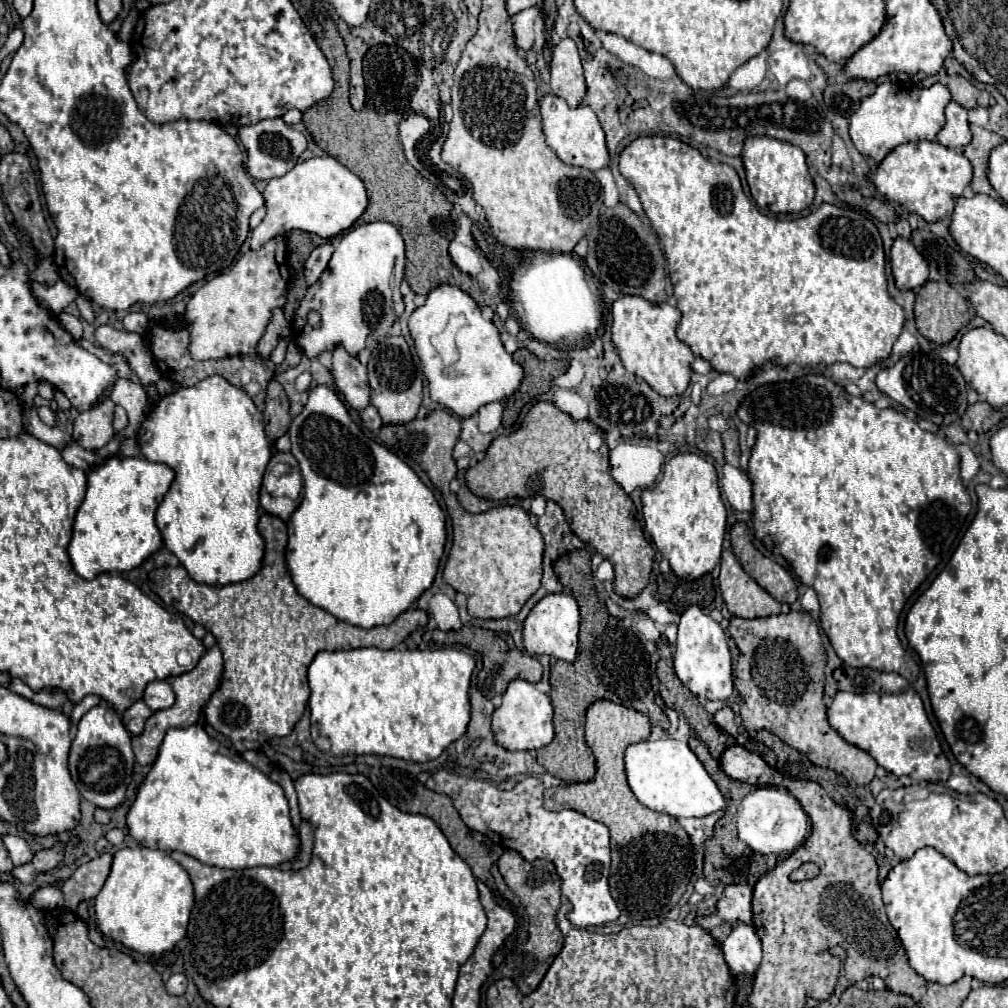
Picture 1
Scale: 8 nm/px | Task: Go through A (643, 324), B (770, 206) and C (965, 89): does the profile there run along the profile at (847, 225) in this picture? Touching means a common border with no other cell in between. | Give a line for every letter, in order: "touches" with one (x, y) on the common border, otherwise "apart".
A: touches (678, 337)
B: touches (764, 212)
C: apart

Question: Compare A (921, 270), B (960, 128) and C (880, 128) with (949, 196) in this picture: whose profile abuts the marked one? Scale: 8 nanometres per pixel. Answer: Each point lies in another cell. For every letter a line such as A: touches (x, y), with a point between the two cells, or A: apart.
A: apart
B: touches (948, 147)
C: touches (905, 143)

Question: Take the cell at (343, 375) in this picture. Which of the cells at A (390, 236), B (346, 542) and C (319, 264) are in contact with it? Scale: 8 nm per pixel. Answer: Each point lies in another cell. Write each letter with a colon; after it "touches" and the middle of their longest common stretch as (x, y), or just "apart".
A: touches (345, 350)
B: touches (342, 398)
C: apart

